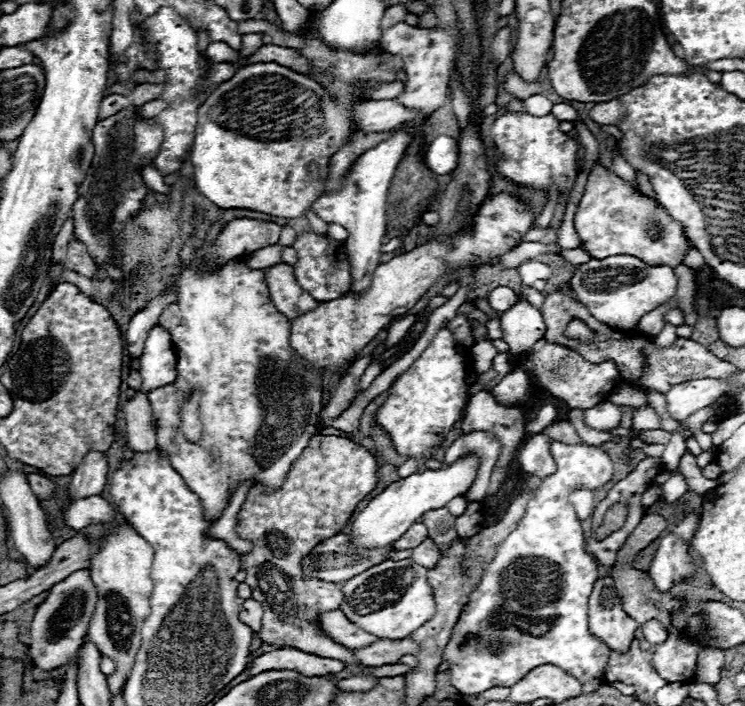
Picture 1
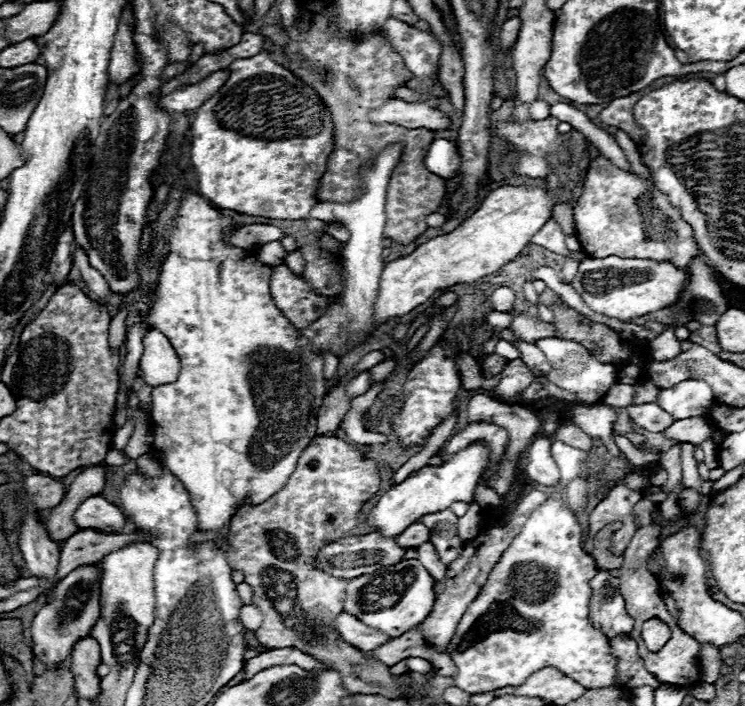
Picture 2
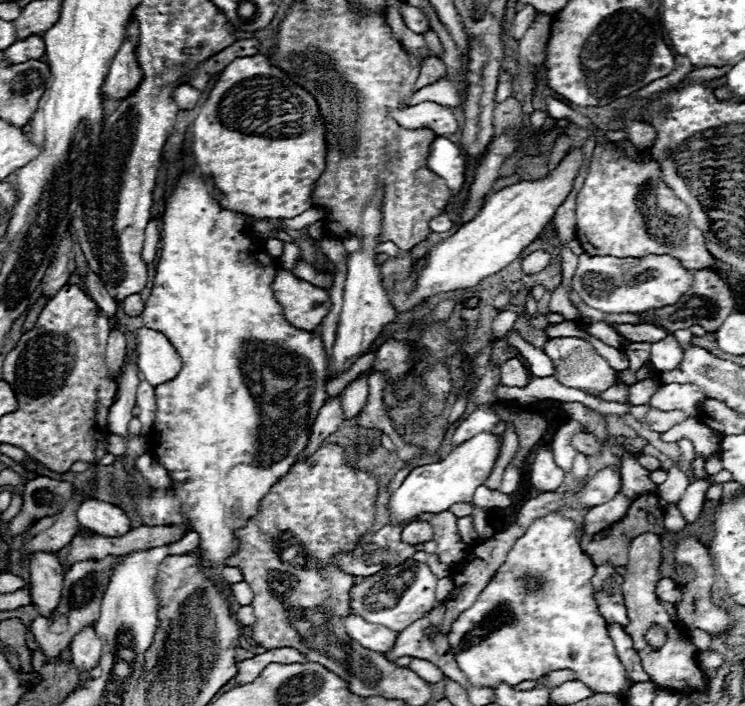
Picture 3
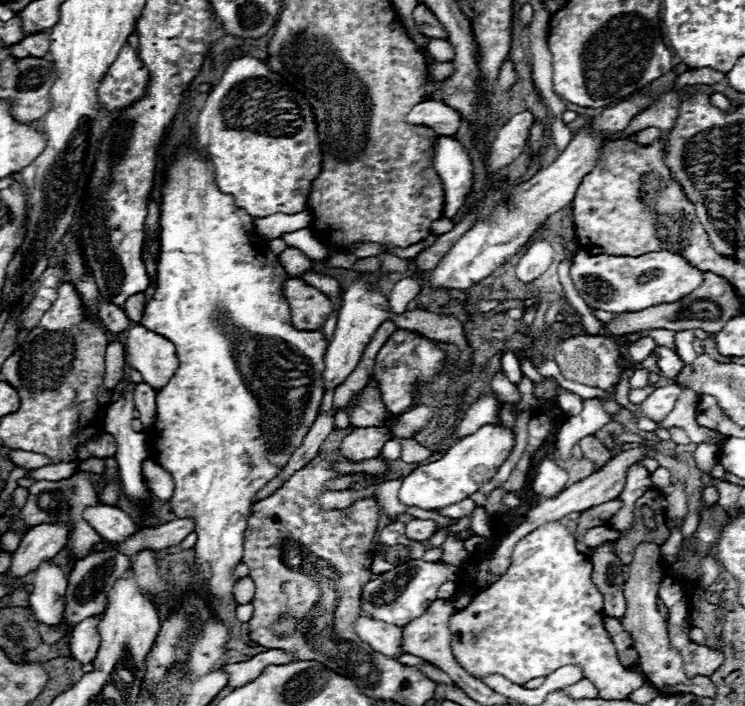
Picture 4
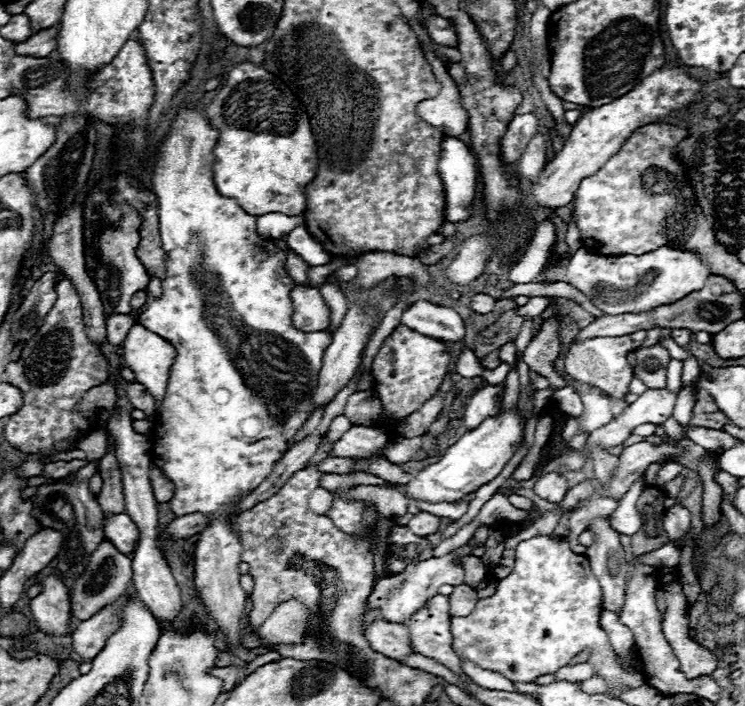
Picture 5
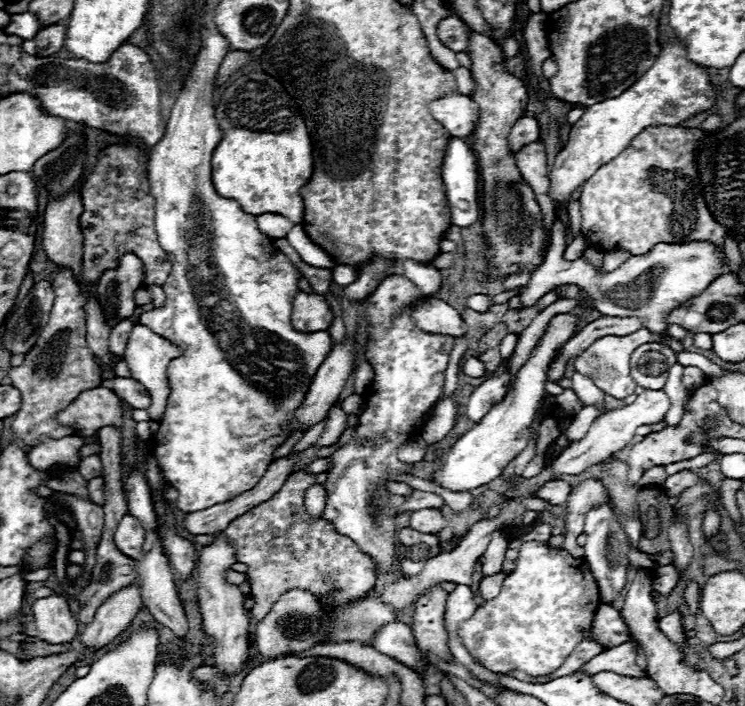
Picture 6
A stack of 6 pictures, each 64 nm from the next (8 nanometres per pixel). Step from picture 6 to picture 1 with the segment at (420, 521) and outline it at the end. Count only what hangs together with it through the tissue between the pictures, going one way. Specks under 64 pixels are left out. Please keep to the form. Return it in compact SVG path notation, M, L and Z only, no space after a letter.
M416 522L414 526L410 526L410 530L398 542L394 542L394 550L410 550L410 548L416 548L426 538L428 538L426 526L420 524L420 522Z

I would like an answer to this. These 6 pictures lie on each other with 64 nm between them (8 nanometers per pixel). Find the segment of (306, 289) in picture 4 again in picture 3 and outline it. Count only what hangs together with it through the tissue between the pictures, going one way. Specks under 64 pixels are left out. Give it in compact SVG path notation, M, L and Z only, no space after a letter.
M280 268L272 290L280 302L286 320L300 330L314 330L330 310L330 296L326 290L296 278L292 272Z

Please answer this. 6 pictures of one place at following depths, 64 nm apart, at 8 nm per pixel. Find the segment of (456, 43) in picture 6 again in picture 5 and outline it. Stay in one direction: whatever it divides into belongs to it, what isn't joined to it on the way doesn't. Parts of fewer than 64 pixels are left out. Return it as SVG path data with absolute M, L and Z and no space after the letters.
M428 16L426 18L426 26L428 26L428 34L436 44L444 44L444 46L456 46L456 34L454 28L450 26L450 22L446 22L440 16Z

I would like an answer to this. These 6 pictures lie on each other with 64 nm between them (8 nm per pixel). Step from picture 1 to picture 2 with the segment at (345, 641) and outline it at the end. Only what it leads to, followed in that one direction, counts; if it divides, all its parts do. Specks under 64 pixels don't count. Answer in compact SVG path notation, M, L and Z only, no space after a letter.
M338 614L334 620L332 620L332 626L336 628L336 632L340 634L342 640L346 640L348 644L368 652L368 650L374 650L378 648L380 644L388 642L390 638L386 638L386 634L374 630L374 628L368 628L366 624L358 622L358 618L354 618L352 614Z

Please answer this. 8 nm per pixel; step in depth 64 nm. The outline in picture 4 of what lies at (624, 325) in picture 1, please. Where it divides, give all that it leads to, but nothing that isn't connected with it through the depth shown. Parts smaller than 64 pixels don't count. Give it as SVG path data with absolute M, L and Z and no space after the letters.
M580 250L574 256L570 278L590 308L604 312L638 312L650 306L678 302L678 298L690 294L694 286L700 286L702 272L690 266L680 254L672 254L668 250L644 256L588 256Z

